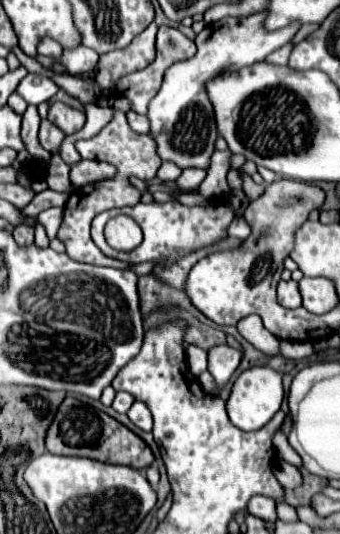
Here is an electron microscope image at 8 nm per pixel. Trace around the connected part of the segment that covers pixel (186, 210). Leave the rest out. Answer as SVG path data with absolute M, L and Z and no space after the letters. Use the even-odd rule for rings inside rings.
M209 200L207 206L185 206L179 202L151 202L151 204L135 204L135 206L127 206L127 208L117 208L117 210L105 210L101 214L97 214L93 218L91 224L91 236L93 242L103 250L105 256L129 262L129 264L143 264L143 262L153 262L153 264L161 264L161 262L177 262L185 256L189 256L195 250L201 250L205 246L213 246L219 240L227 238L227 228L231 224L231 220L235 218L235 210L229 204L229 200ZM125 214L131 216L143 230L143 242L131 250L131 252L119 252L113 250L105 236L103 236L103 228L107 224L107 220Z

